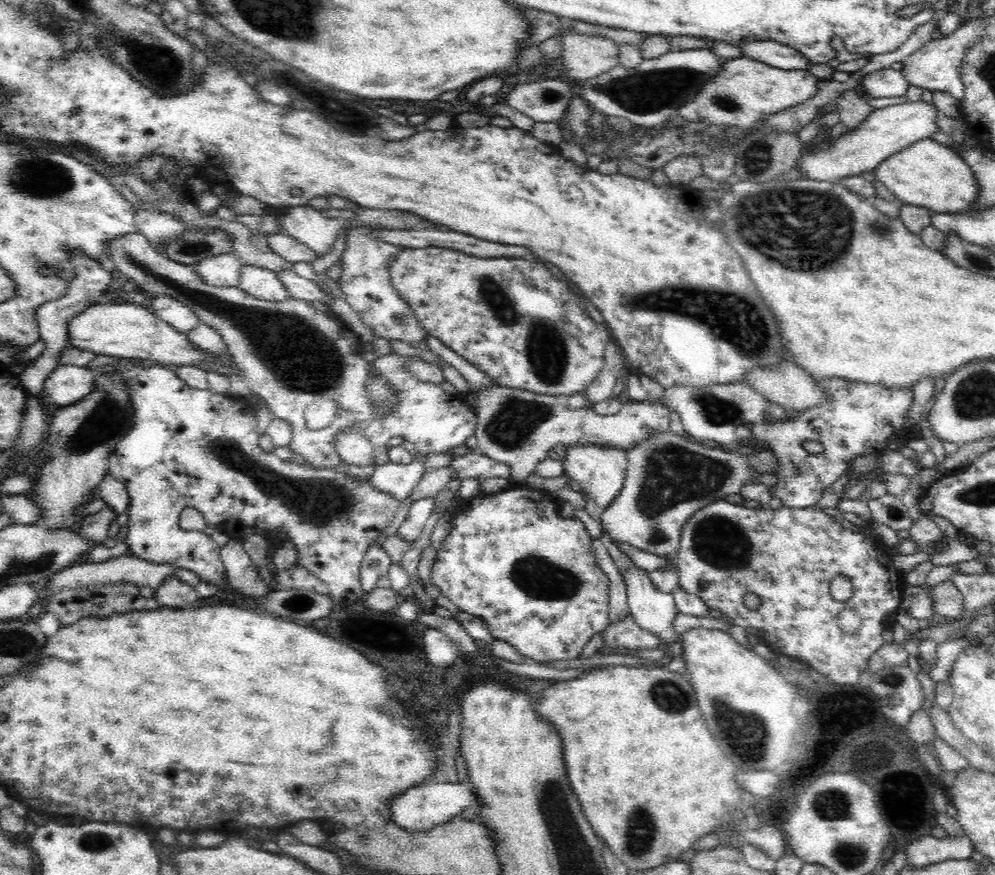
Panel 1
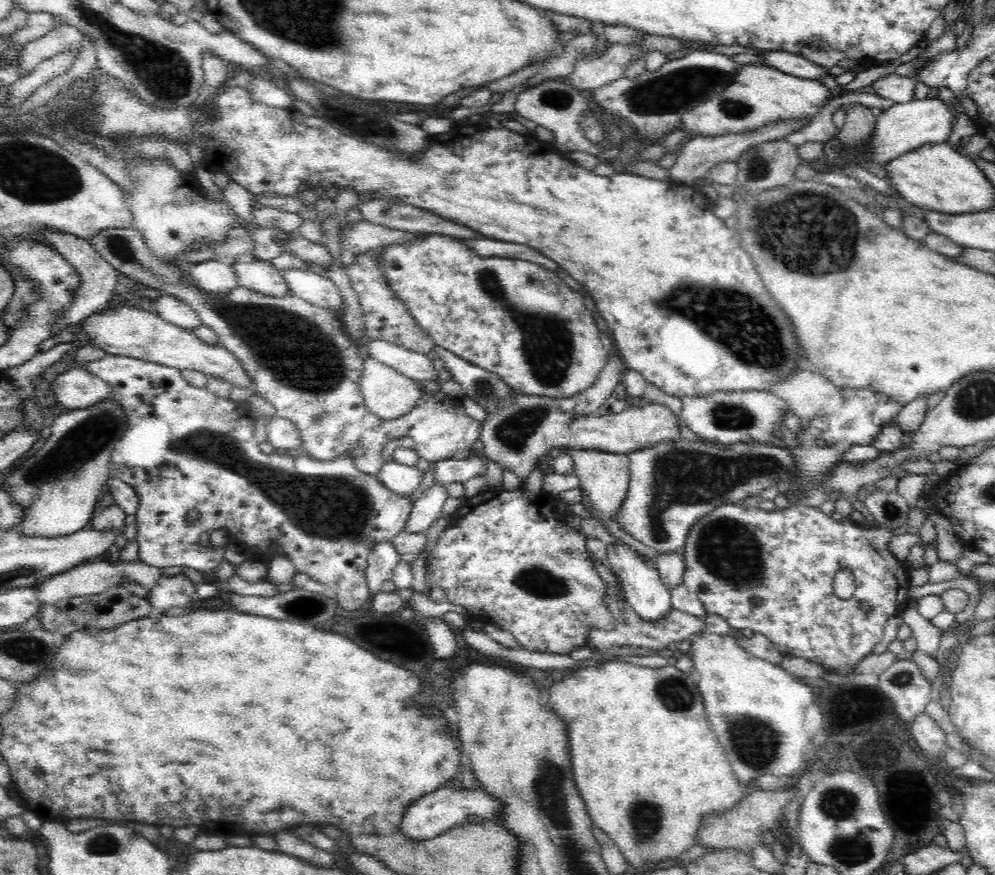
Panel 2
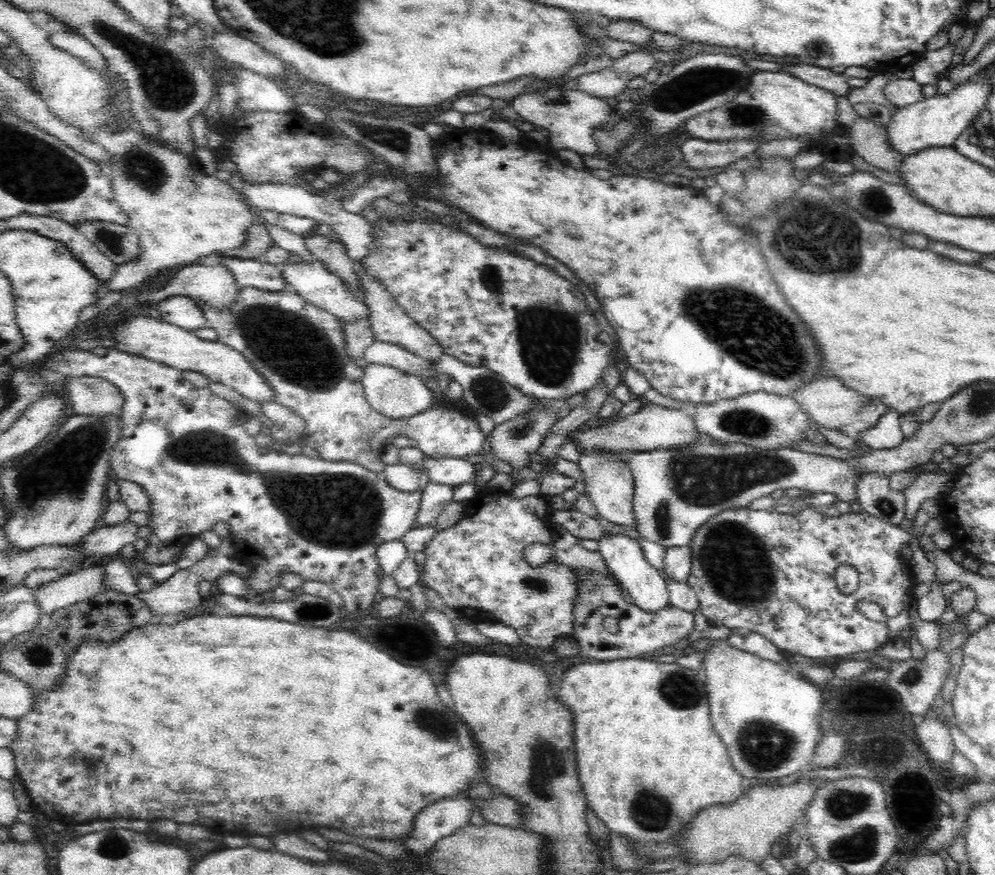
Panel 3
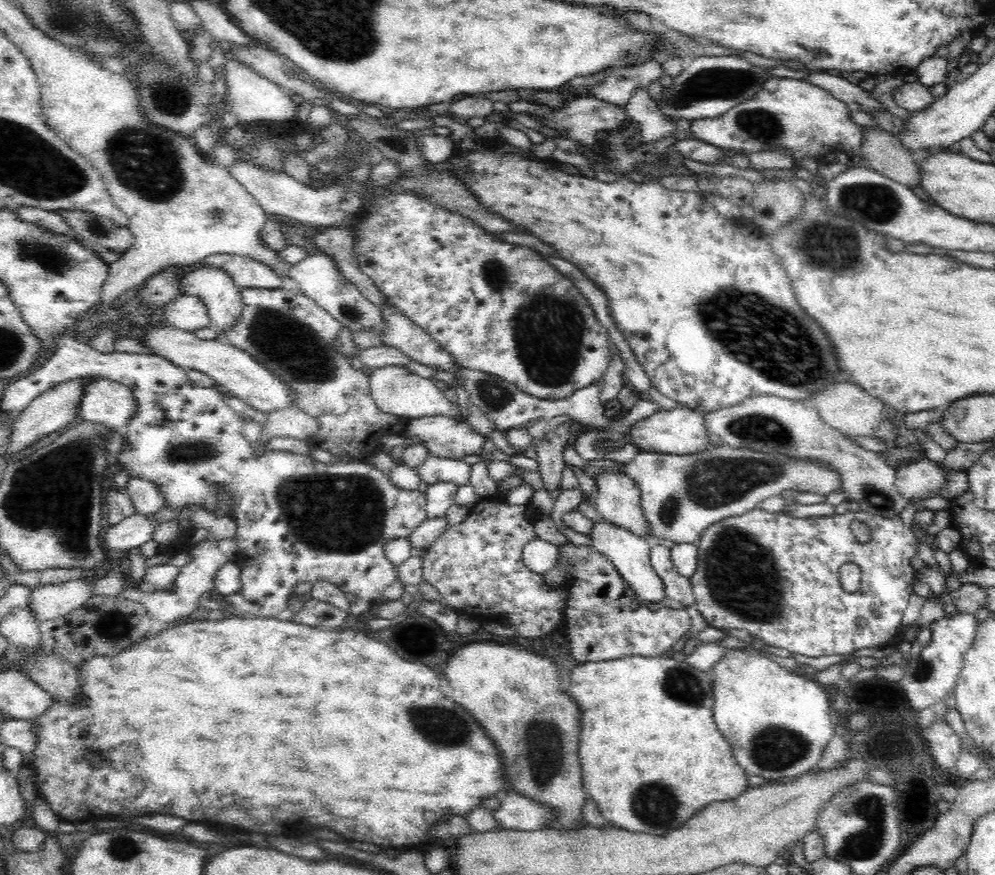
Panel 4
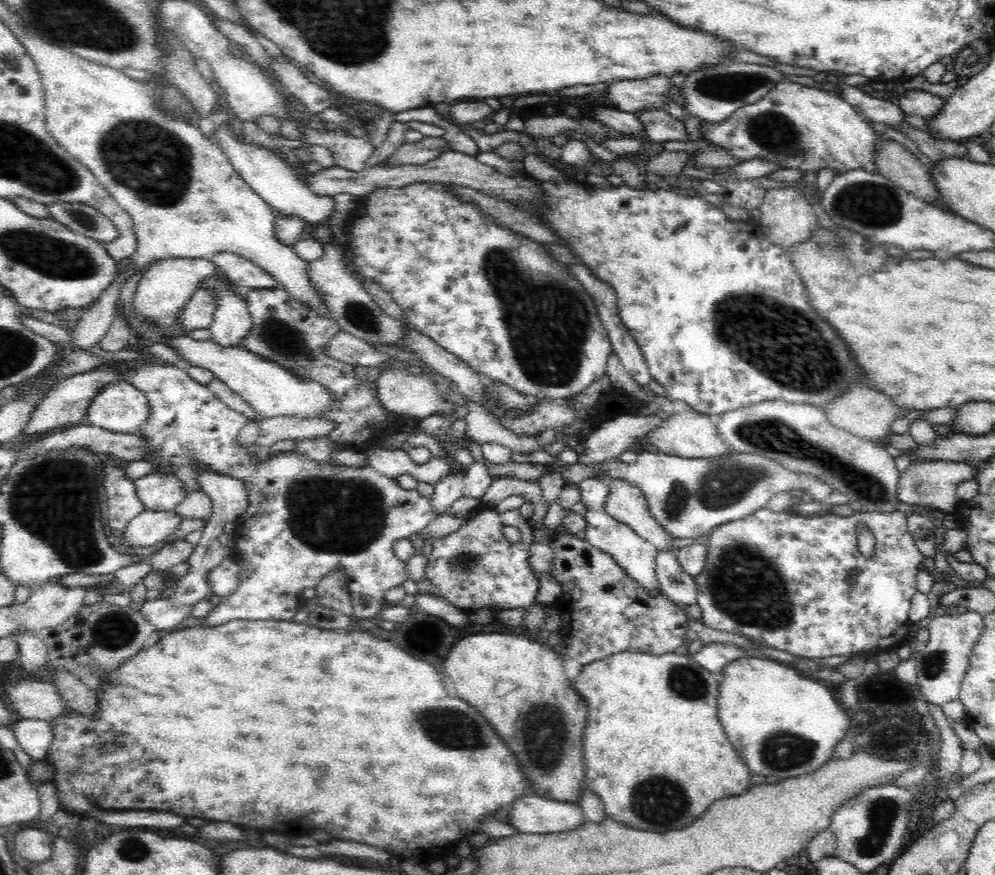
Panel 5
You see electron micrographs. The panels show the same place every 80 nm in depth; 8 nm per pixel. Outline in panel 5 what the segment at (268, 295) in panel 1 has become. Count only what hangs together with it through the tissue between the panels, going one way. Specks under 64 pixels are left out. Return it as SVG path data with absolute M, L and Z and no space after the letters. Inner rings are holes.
M220 252L214 254L210 260L226 280L238 287L251 289L279 287L276 279L245 257L230 252Z

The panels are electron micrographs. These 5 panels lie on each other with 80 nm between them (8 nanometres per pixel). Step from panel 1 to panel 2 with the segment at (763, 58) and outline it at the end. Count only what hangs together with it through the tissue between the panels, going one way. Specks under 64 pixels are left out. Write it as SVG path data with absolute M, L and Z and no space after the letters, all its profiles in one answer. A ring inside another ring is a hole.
M762 50L760 55L764 57L765 64L806 80L818 80L822 83L822 78L828 74L828 67L814 64L803 56L785 50Z

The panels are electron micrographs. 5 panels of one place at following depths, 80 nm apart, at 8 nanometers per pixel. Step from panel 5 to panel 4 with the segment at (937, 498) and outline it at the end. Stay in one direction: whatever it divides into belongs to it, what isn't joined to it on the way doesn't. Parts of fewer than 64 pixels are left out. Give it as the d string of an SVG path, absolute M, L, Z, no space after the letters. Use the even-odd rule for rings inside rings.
M923 459L897 469L894 485L908 501L912 498L934 498L944 490L946 474L942 463Z

